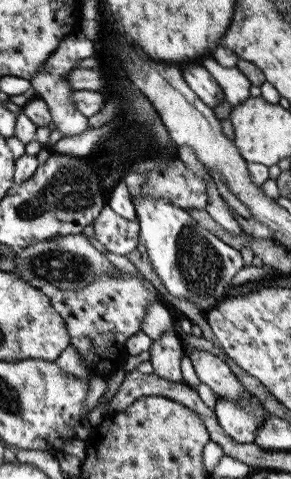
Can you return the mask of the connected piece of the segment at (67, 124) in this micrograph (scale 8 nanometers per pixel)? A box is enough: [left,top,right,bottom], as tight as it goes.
[29,33,96,137]

